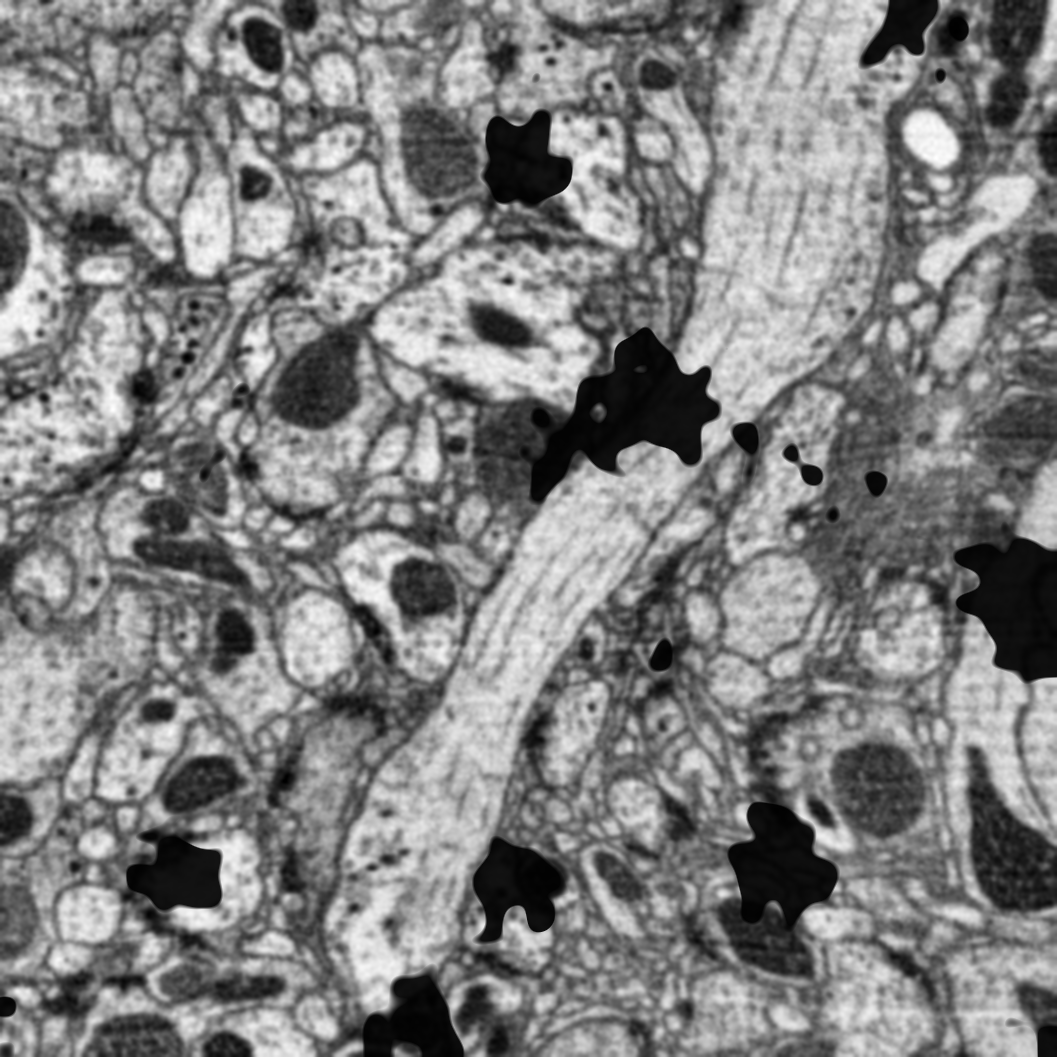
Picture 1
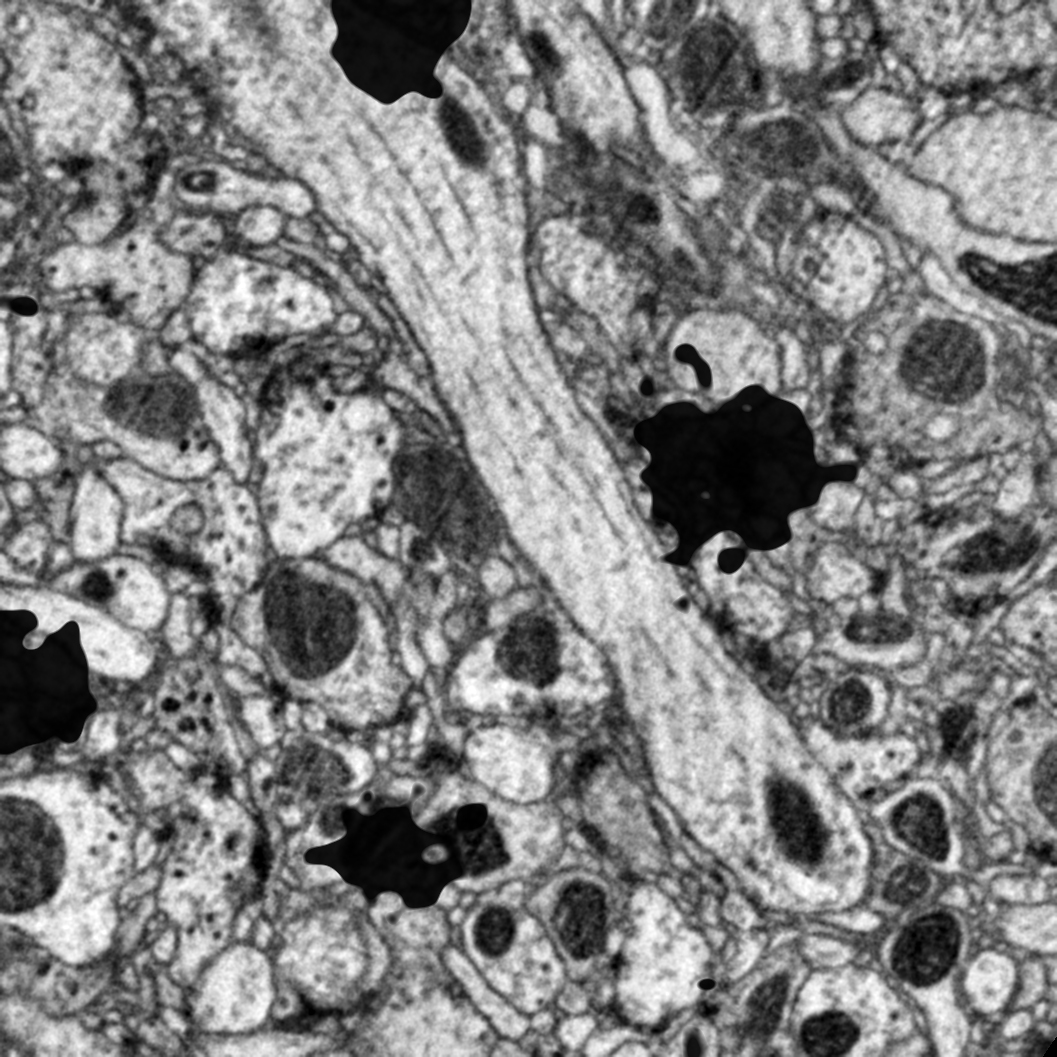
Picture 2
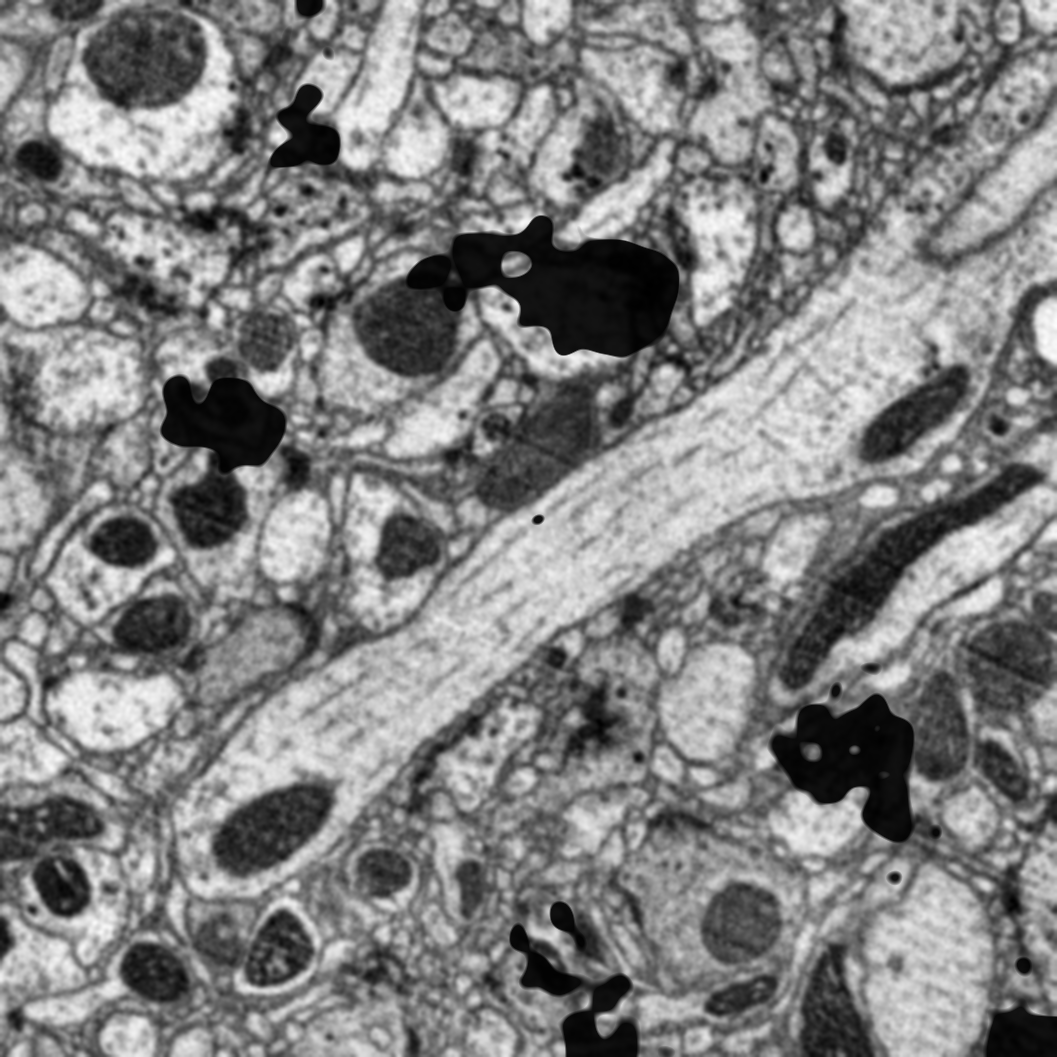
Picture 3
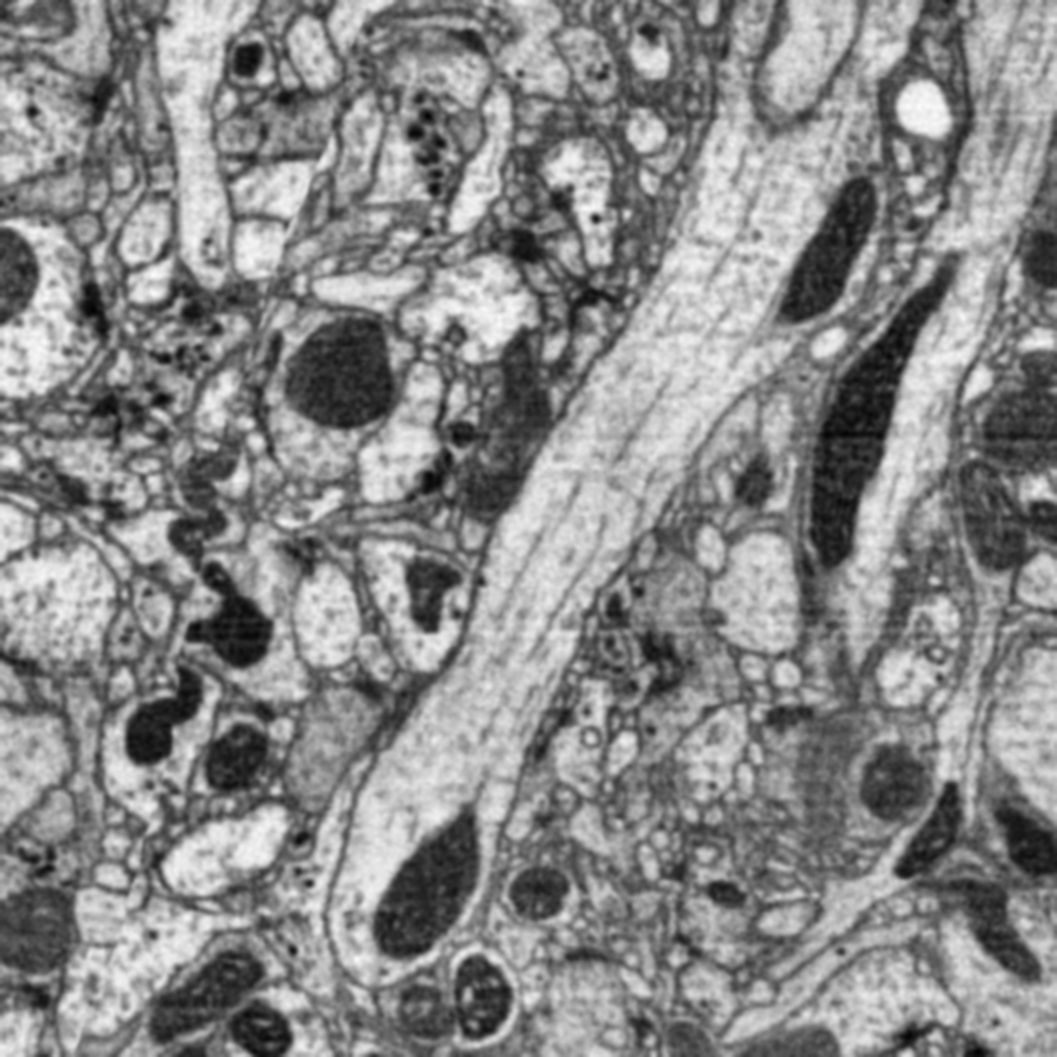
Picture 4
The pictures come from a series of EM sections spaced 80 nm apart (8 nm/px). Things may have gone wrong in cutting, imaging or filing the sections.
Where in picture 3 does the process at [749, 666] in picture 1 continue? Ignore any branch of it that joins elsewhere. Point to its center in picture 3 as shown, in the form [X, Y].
[666, 764]

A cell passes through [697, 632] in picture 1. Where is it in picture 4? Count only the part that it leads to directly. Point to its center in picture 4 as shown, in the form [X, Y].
[710, 547]

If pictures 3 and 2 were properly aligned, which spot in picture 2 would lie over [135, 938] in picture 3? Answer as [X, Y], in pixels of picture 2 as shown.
[889, 967]

